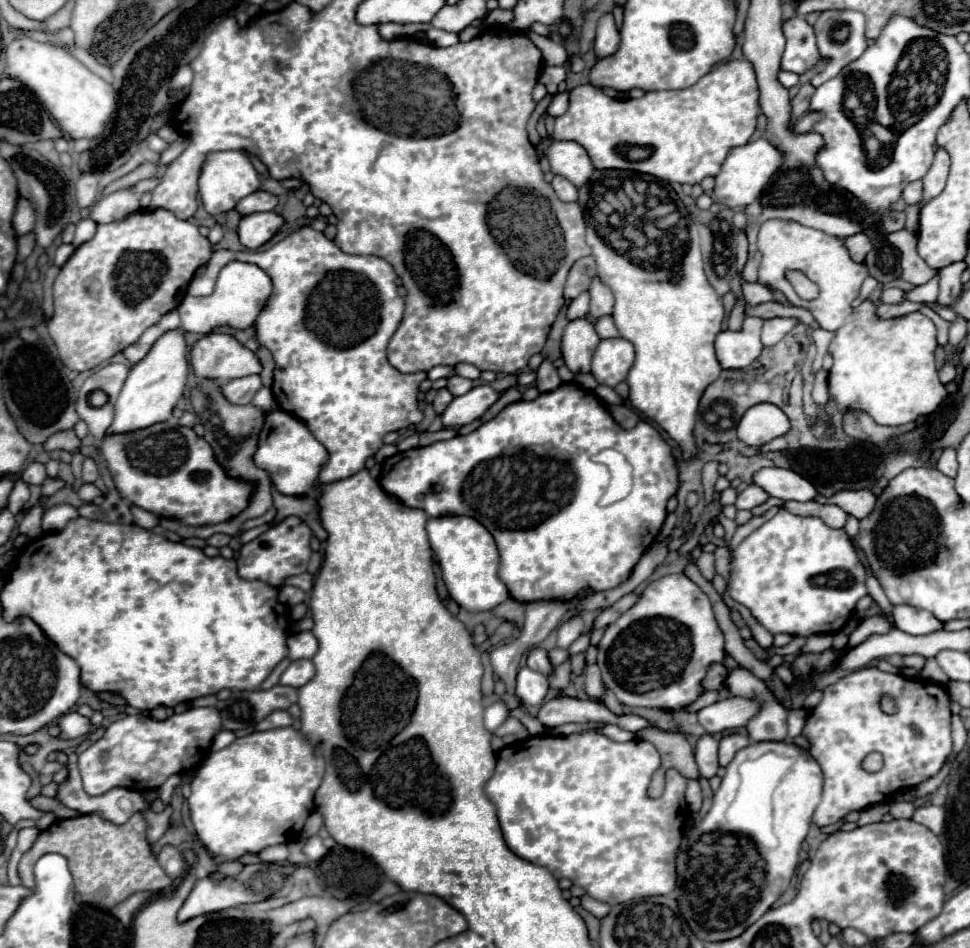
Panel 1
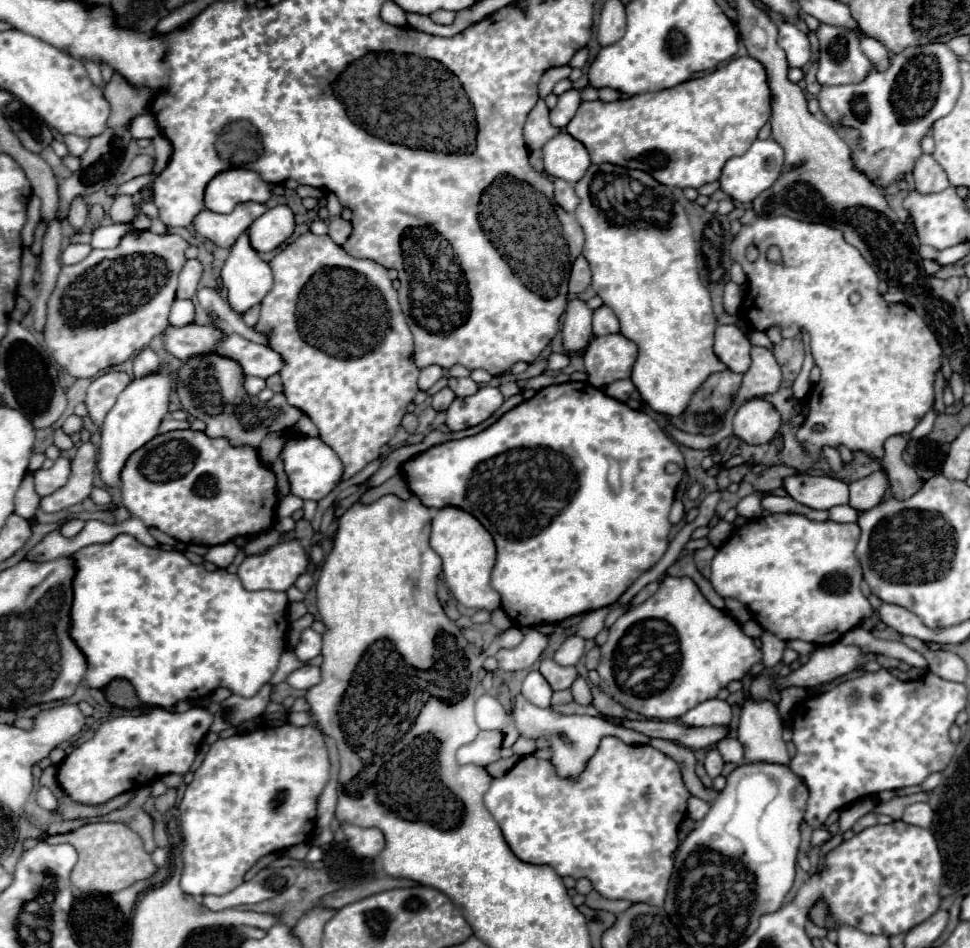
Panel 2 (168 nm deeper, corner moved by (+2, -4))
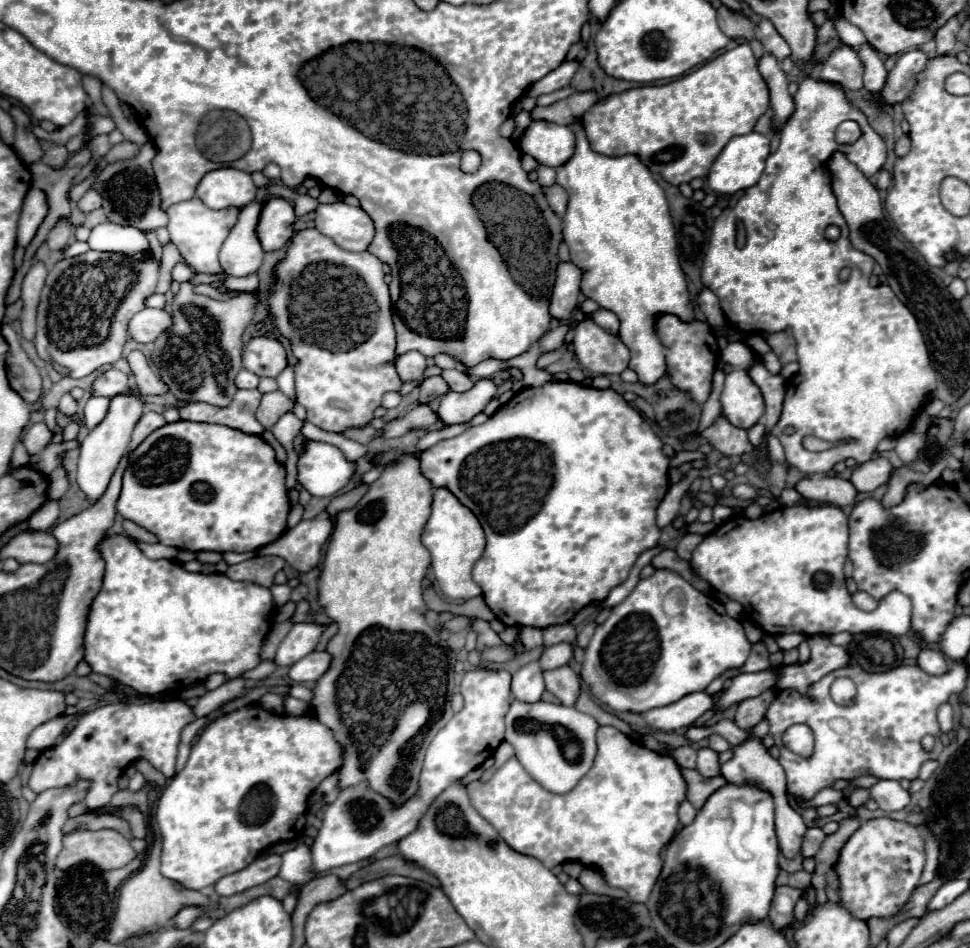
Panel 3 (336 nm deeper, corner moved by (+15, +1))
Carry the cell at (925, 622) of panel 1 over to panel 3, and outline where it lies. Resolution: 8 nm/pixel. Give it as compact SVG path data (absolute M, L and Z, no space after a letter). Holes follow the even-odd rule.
M856 591L856 593L852 595L852 601L854 601L854 605L856 605L858 609L862 609L862 611L874 611L876 605L878 605L878 601L872 599L872 597L870 597L868 593L864 593L864 591Z

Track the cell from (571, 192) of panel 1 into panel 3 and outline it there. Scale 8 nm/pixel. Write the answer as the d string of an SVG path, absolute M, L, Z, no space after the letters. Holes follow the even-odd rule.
M552 185L548 191L546 191L546 199L548 199L548 205L552 207L552 211L562 217L566 213L566 205L568 205L568 193L560 187L560 185Z

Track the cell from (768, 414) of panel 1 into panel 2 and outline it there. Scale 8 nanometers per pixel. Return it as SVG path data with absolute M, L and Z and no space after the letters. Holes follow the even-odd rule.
M751 398L735 412L733 436L747 444L767 444L777 436L781 424L781 414L773 404L761 398Z

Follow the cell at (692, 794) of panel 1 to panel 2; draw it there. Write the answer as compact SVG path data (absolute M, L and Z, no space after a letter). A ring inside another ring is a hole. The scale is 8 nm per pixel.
M691 796L687 802L689 802L689 806L687 806L687 816L689 816L691 820L701 820L701 818L709 812L709 802L705 802L705 800L701 800L701 798Z

